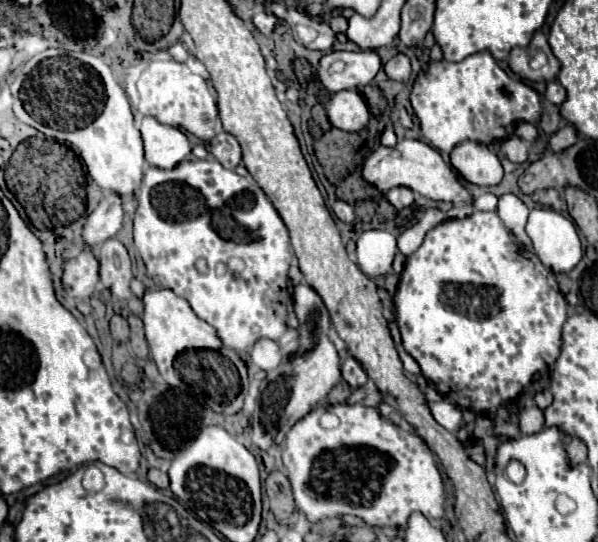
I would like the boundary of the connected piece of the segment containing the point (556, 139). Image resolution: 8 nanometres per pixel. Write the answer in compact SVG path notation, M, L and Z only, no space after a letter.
M561 124L559 132L551 136L551 150L553 152L561 152L569 146L573 146L579 140L579 130L573 124Z

